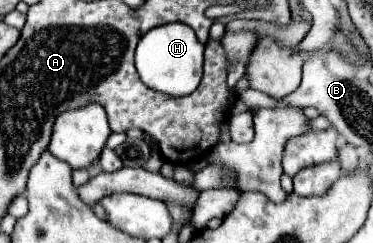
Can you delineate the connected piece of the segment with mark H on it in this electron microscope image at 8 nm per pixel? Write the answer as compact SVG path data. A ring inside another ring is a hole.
M171 22L159 28L149 30L137 44L135 66L145 86L151 90L169 94L169 96L187 96L191 94L203 76L203 50L195 32L187 24Z

